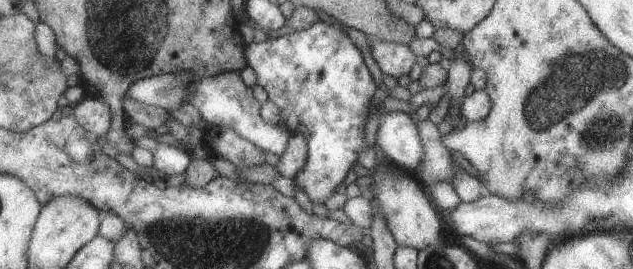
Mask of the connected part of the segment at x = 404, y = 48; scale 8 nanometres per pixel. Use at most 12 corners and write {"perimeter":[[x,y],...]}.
{"perimeter":[[371,37],[370,51],[384,75],[409,75],[416,56],[408,45]]}

